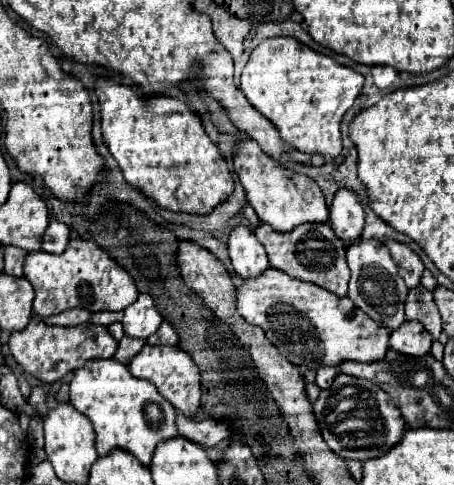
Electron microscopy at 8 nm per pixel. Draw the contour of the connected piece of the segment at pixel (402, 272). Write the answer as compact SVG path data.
M385 240L385 246L389 248L393 262L399 266L399 276L405 280L405 284L409 288L419 286L423 270L425 270L421 258L409 246L399 244L395 240Z

